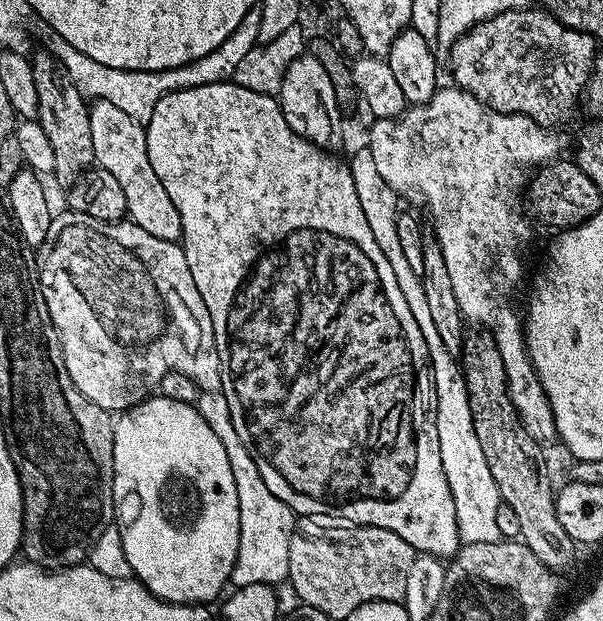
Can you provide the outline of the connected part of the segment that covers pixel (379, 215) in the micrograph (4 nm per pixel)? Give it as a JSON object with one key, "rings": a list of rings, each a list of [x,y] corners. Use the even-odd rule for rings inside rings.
{"rings":[[[361,149],[353,155],[353,159],[348,160],[349,172],[355,181],[355,197],[359,197],[359,206],[363,208],[363,217],[367,217],[367,229],[371,229],[371,237],[383,249],[383,257],[391,261],[391,269],[395,269],[395,281],[399,281],[399,289],[403,289],[403,297],[407,297],[407,305],[415,317],[415,325],[419,325],[423,339],[427,341],[429,350],[429,369],[430,371],[437,367],[437,376],[433,379],[441,379],[441,387],[449,383],[453,391],[449,395],[441,395],[441,434],[439,435],[439,453],[443,457],[443,473],[447,473],[447,485],[451,485],[451,497],[455,497],[455,519],[459,529],[459,537],[462,544],[466,543],[499,543],[502,542],[501,523],[497,520],[497,510],[502,510],[501,494],[495,485],[495,477],[491,477],[491,468],[487,466],[487,461],[483,458],[483,449],[479,445],[479,437],[475,437],[475,425],[471,421],[471,405],[469,404],[469,394],[465,391],[465,380],[459,367],[449,367],[449,362],[454,360],[447,353],[443,343],[439,339],[438,330],[435,329],[433,319],[429,319],[430,307],[427,305],[426,294],[422,276],[416,275],[411,271],[411,266],[402,252],[402,246],[399,245],[398,230],[396,228],[397,216],[399,214],[399,196],[397,192],[383,181],[383,176],[379,173],[379,168],[375,165],[375,157],[367,149]]]}

